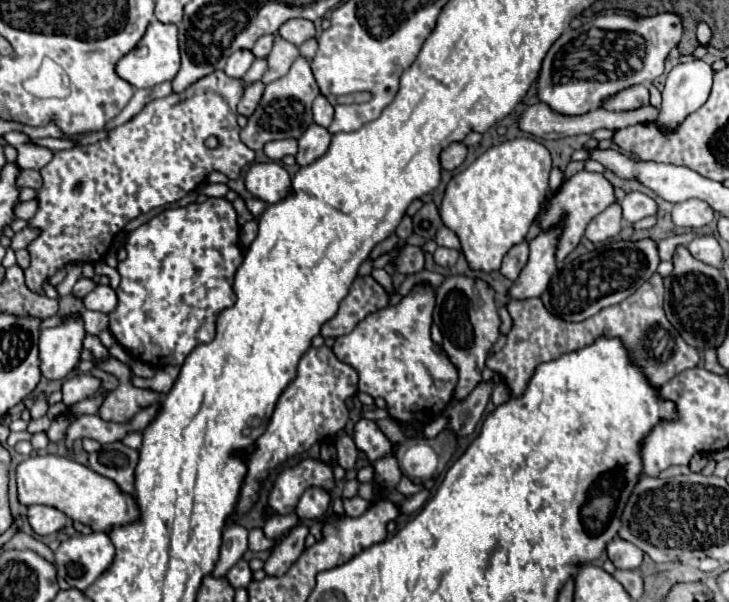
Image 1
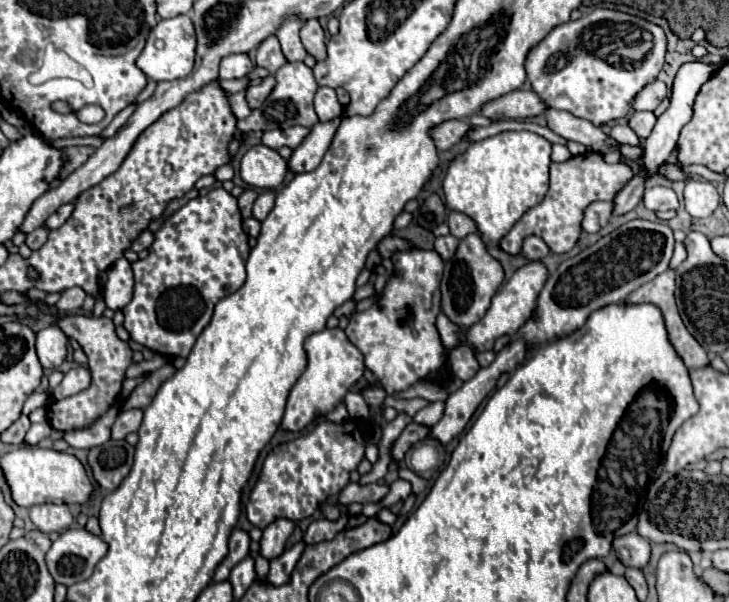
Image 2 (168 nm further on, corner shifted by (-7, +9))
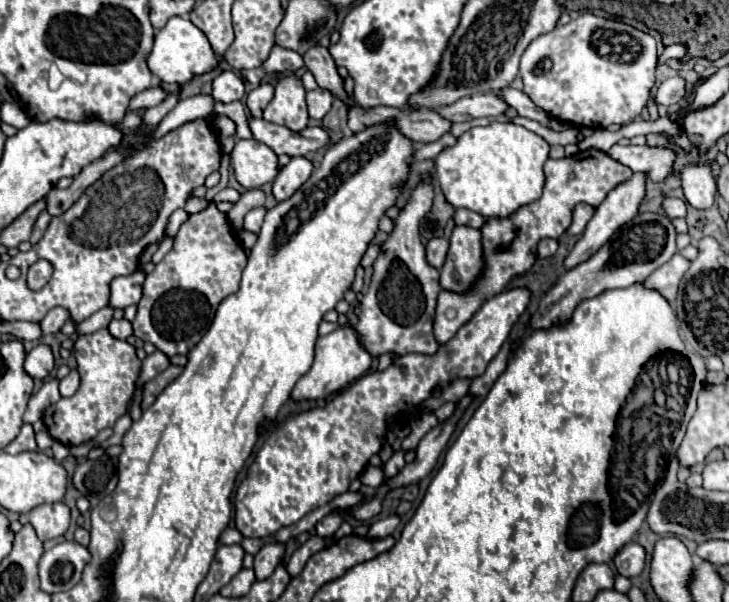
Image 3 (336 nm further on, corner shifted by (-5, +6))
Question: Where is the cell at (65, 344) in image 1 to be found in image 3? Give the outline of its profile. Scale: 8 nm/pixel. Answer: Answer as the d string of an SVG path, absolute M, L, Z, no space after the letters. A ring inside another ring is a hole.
M38 344L26 354L24 370L32 378L48 378L52 368L54 368L54 356L52 356L52 348L48 344Z

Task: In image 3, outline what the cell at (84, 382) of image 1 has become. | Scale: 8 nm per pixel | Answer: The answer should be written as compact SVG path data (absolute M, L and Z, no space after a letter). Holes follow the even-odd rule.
M70 370L70 374L64 380L60 380L60 394L64 398L68 398L68 396L72 396L78 390L78 386L80 386L80 374L78 374L78 370Z

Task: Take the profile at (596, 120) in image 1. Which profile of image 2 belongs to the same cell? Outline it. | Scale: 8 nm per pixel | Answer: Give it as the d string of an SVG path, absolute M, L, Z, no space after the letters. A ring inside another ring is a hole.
M516 89L482 105L480 113L496 121L496 119L526 119L540 115L544 109L546 105L540 101L540 97L534 91Z

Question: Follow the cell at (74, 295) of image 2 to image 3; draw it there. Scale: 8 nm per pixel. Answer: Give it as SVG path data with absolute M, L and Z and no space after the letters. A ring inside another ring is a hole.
M60 306L52 308L52 310L40 320L42 332L44 332L44 334L54 334L54 332L58 332L58 330L66 324L68 318L70 318L70 312L68 312L66 308L60 308Z

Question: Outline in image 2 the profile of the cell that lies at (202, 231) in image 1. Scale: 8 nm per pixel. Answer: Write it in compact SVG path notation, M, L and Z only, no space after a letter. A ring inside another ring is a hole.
M222 187L220 189L212 189L210 193L206 193L204 197L196 197L192 201L188 201L182 209L178 209L170 219L166 219L166 223L162 225L162 229L156 233L156 241L152 243L150 247L150 255L146 259L138 259L136 263L132 263L132 271L134 271L134 279L136 279L136 287L134 287L134 297L132 301L122 309L126 319L124 319L124 327L128 329L132 341L160 353L160 355L168 355L168 357L188 357L194 341L198 339L198 335L202 333L202 329L210 323L210 317L212 317L212 311L214 311L214 305L230 295L230 293L236 293L242 285L244 285L244 279L246 279L246 271L244 271L244 265L246 265L246 257L250 253L250 247L248 247L248 235L244 233L242 229L242 215L238 211L238 201L236 197L232 197L228 191L224 191Z

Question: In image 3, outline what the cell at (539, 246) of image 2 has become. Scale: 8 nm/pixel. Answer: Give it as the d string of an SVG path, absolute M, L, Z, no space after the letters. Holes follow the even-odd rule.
M546 238L546 240L538 242L538 258L550 258L550 256L554 256L556 250L558 250L558 242L556 240Z

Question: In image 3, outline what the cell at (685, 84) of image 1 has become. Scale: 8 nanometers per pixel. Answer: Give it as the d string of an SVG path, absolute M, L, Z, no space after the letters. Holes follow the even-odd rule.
M640 172L632 174L626 182L618 184L614 190L610 190L608 196L606 196L606 200L596 208L596 214L594 214L592 220L588 222L588 226L586 226L586 230L584 230L584 236L582 236L582 238L576 242L576 246L570 250L570 254L568 254L566 262L564 262L564 266L566 266L566 268L574 268L576 264L580 264L580 260L588 260L588 256L592 256L592 252L596 252L602 244L606 244L608 238L610 238L620 226L624 226L628 220L632 220L632 218L638 214L638 208L640 208L644 196L646 196L646 176L640 174Z

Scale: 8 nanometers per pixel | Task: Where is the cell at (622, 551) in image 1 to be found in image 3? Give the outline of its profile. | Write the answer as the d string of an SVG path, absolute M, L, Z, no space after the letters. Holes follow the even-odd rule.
M628 542L614 556L614 566L622 576L632 578L632 576L638 576L642 572L644 560L646 560L646 550L638 542Z

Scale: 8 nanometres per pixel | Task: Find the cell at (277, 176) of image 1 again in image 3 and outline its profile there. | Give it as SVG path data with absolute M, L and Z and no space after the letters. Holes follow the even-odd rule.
M236 140L230 154L236 180L246 188L260 188L278 176L278 156L258 140Z

